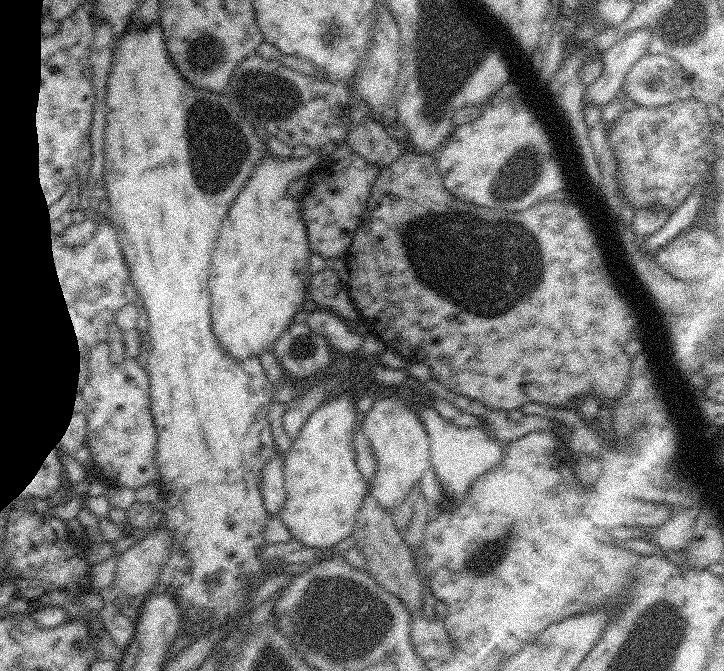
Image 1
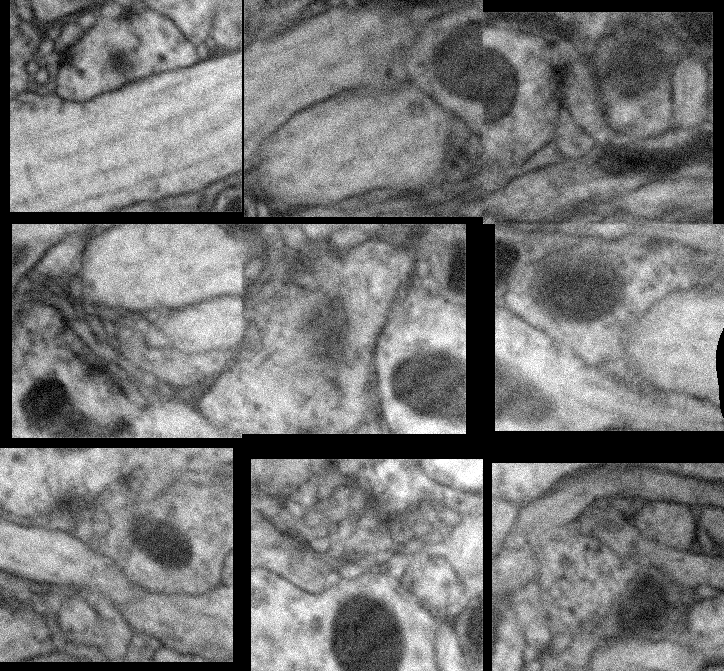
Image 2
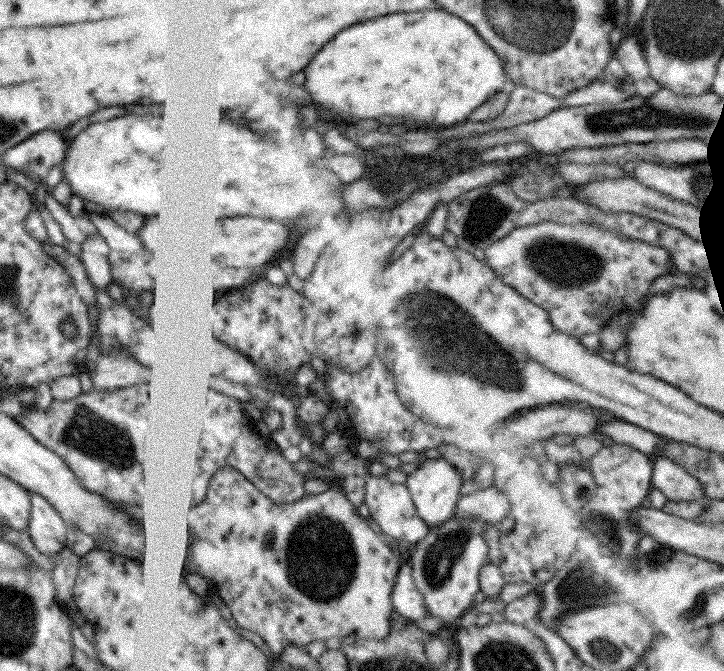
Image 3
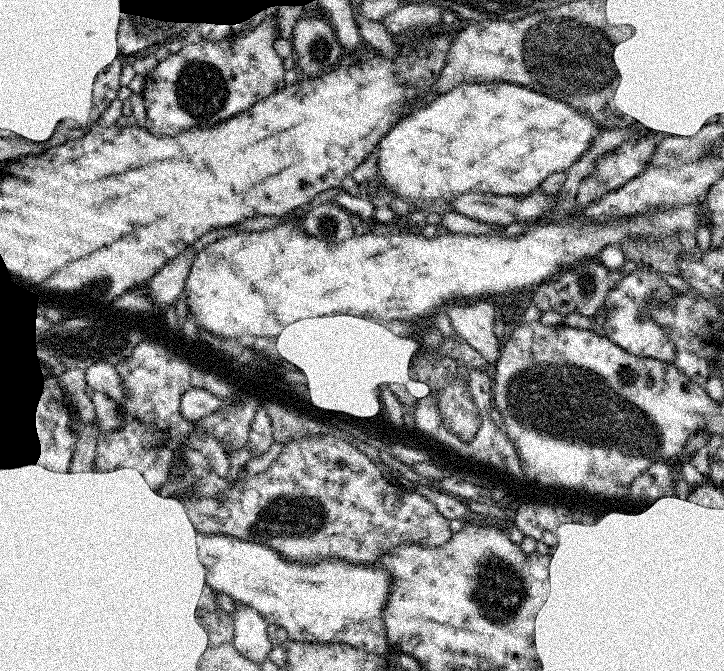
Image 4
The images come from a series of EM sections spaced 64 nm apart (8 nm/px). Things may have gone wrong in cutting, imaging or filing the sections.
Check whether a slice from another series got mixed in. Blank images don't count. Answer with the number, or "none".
none

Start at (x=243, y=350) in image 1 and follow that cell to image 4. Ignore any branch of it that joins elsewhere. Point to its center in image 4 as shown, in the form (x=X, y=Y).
(x=486, y=137)

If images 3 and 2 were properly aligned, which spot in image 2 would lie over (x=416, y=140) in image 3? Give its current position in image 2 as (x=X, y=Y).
(x=394, y=211)

